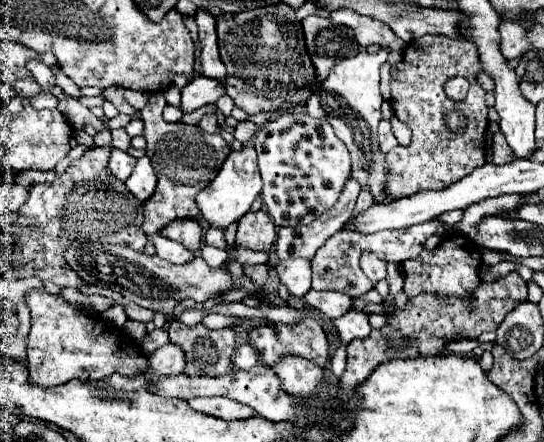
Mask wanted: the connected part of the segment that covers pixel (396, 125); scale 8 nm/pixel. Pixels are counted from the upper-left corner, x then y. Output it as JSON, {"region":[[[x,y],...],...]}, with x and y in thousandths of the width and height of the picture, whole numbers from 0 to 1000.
{"region":[[[722,265],[722,269],[719,269],[719,287],[722,287],[722,296],[726,296],[726,310],[733,314],[733,328],[748,328],[756,301],[752,301],[752,292],[744,287],[744,278],[737,278],[733,269]]]}

